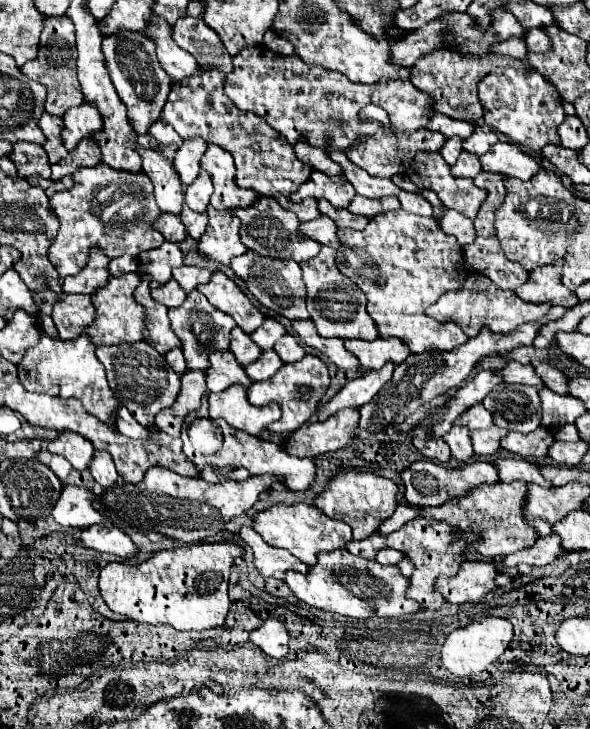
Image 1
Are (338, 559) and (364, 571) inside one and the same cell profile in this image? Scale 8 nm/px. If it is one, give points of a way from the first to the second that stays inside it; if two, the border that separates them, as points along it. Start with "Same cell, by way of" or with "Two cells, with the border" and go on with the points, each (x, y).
Same cell, by way of (357, 572)

